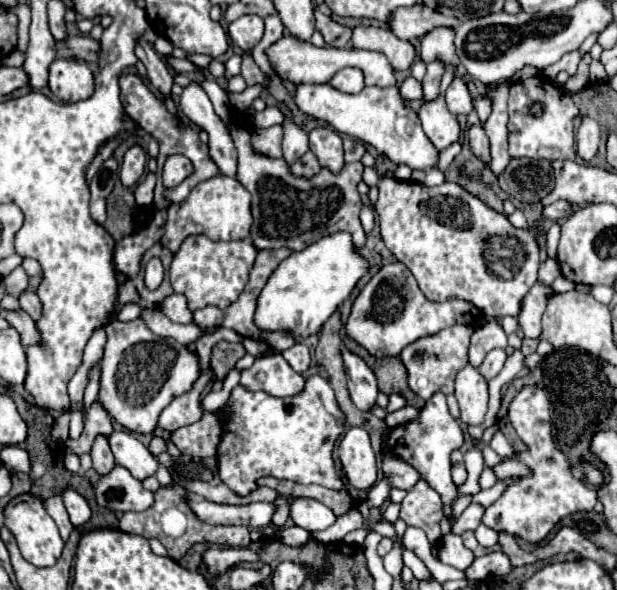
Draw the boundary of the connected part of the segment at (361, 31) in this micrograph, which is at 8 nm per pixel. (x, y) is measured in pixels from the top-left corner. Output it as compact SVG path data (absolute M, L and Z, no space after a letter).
M356 26L350 46L356 50L382 52L394 70L408 70L416 56L416 50L410 42L400 40L390 30L376 26Z

